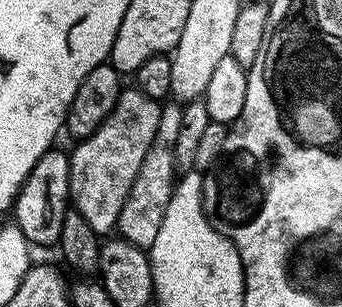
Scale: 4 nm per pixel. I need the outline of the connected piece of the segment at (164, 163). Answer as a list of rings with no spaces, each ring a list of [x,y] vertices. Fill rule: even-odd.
[[[167,102],[159,109],[155,145],[145,154],[145,162],[141,162],[141,170],[137,170],[137,178],[133,178],[133,186],[129,190],[129,198],[125,198],[125,206],[121,206],[121,214],[115,223],[120,240],[133,242],[133,246],[150,250],[161,230],[161,222],[165,219],[165,210],[169,210],[169,198],[173,198],[173,190],[177,179],[174,146],[177,134],[183,125],[183,110],[178,103]]]

